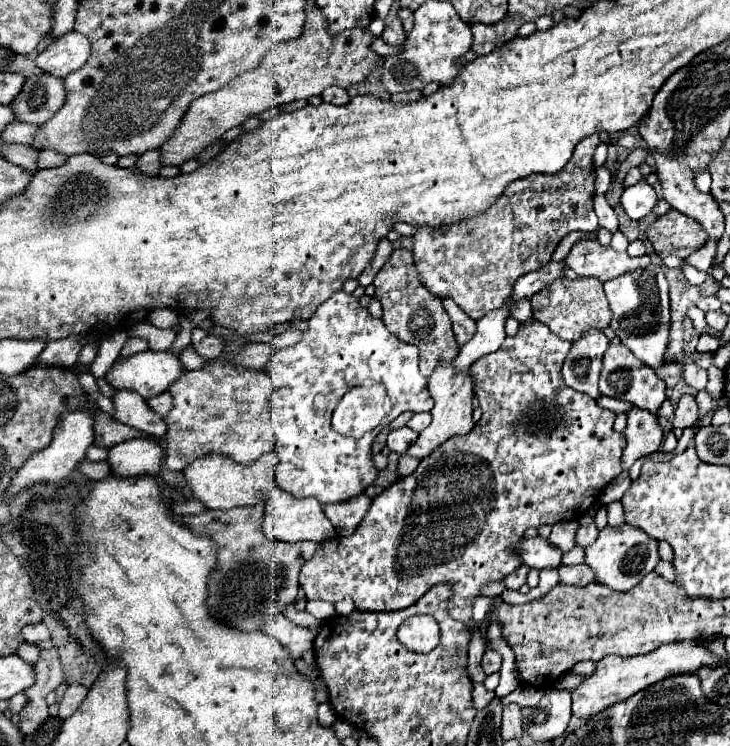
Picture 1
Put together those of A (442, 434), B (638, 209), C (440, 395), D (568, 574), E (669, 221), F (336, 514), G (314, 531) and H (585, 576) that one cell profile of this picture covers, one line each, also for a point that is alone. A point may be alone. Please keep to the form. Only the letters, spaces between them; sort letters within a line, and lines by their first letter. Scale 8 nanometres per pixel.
A C
B
D H
E
F
G

